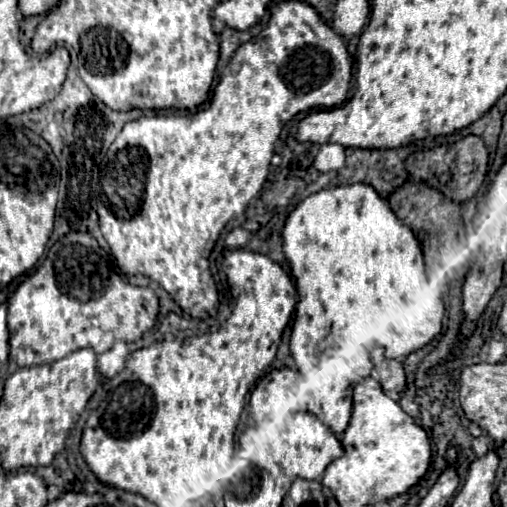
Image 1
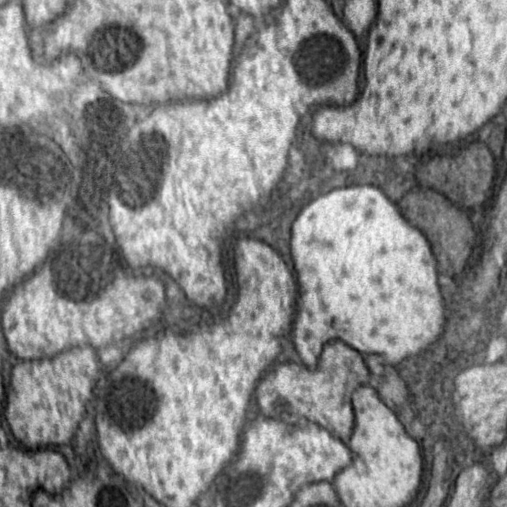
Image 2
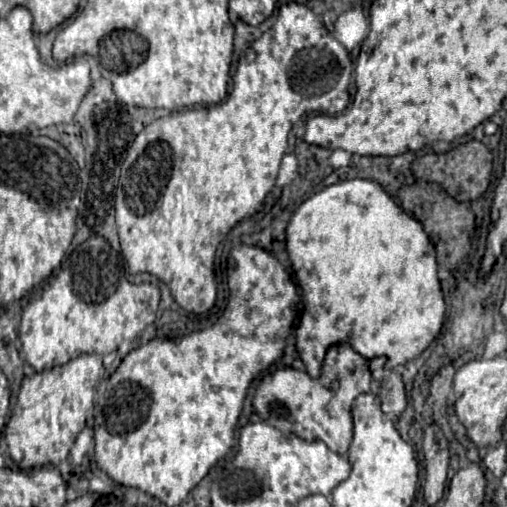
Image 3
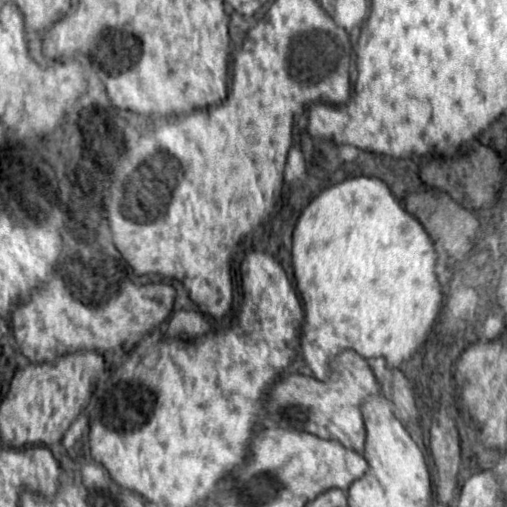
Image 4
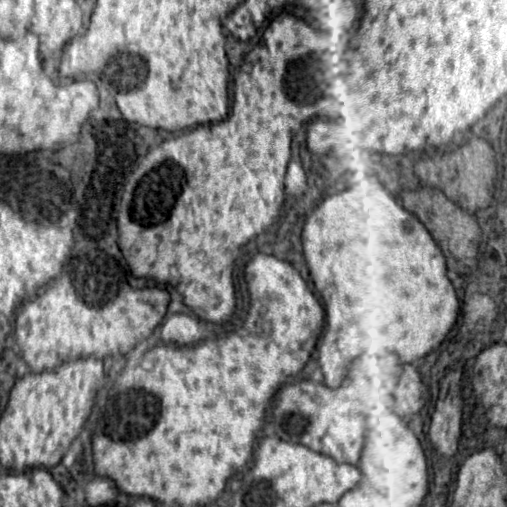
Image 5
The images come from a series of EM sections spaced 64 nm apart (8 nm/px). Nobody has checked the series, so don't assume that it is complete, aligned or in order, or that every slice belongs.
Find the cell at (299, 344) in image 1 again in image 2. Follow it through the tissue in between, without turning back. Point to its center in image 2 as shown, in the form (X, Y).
(366, 280)

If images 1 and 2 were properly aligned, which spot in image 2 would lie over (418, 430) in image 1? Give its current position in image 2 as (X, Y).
(410, 440)

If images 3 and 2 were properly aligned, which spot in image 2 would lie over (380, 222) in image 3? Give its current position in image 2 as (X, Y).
(384, 230)

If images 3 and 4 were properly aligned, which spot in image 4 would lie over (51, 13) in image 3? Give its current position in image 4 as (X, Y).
(40, 8)

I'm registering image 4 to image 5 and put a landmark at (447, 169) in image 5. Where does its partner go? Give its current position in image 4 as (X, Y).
(455, 175)

